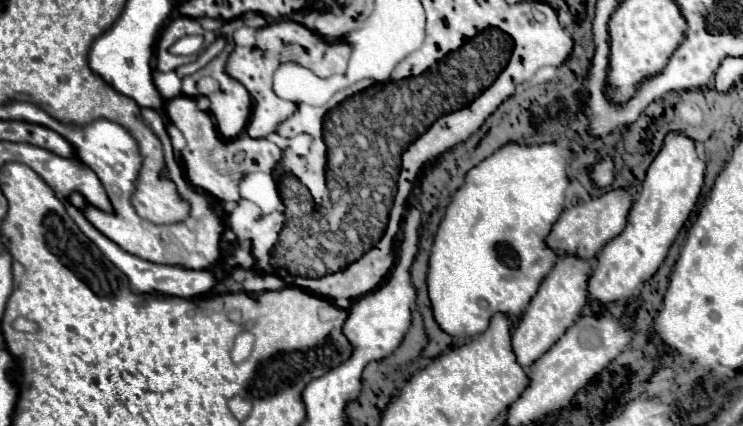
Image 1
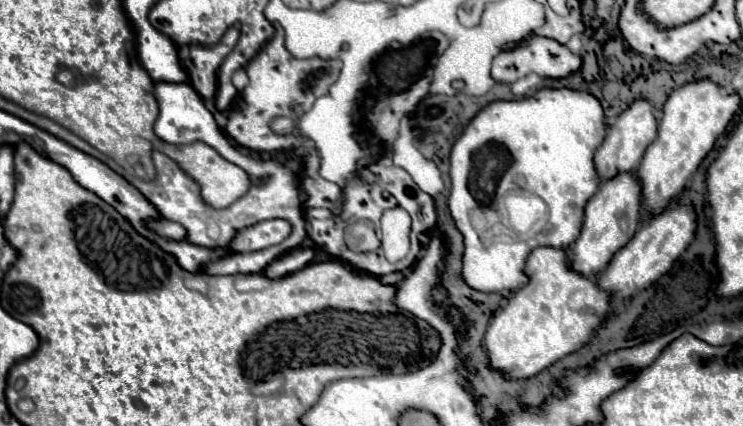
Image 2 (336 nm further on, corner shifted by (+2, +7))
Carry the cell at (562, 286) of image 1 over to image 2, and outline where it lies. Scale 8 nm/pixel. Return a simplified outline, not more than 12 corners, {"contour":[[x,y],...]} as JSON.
{"contour":[[633,171],[603,181],[587,201],[571,267],[587,277],[605,269],[643,219]]}

